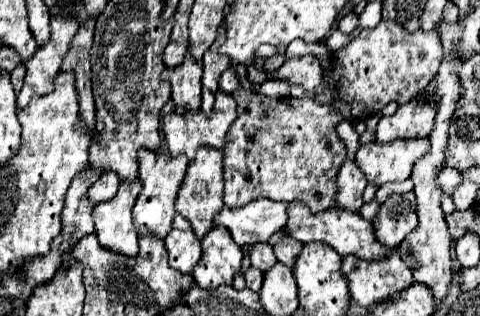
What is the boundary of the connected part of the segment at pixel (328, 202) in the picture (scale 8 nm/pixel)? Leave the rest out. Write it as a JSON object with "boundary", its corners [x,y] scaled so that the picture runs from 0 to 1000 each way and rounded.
{"boundary":[[[796,60],[779,92],[754,92],[717,155],[696,168],[692,225],[675,244],[679,294],[663,301],[663,320],[646,301],[638,307],[596,307],[567,313],[542,294],[525,294],[513,282],[496,282],[483,307],[496,326],[496,370],[475,415],[475,459],[467,465],[467,649],[471,655],[508,655],[521,636],[542,623],[567,636],[625,636],[650,674],[675,668],[700,649],[700,554],[717,509],[717,446],[700,421],[700,396],[713,377],[742,383],[750,377],[750,351],[758,370],[788,358],[813,320],[850,326],[875,288],[888,282],[896,250],[908,237],[917,193],[925,180],[925,149],[917,142],[917,111],[908,92],[900,98],[867,98],[854,104],[833,85],[825,66]]]}

